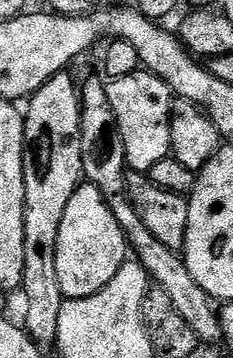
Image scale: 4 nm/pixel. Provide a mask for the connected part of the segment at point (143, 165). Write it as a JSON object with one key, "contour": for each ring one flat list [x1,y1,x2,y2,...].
{"contour":[[139,70,128,74,128,78,110,80,106,84,106,93,120,126,120,138,124,138,124,154,129,171,149,174,160,158,171,155,170,112,176,100,170,87,160,82,156,74]]}

